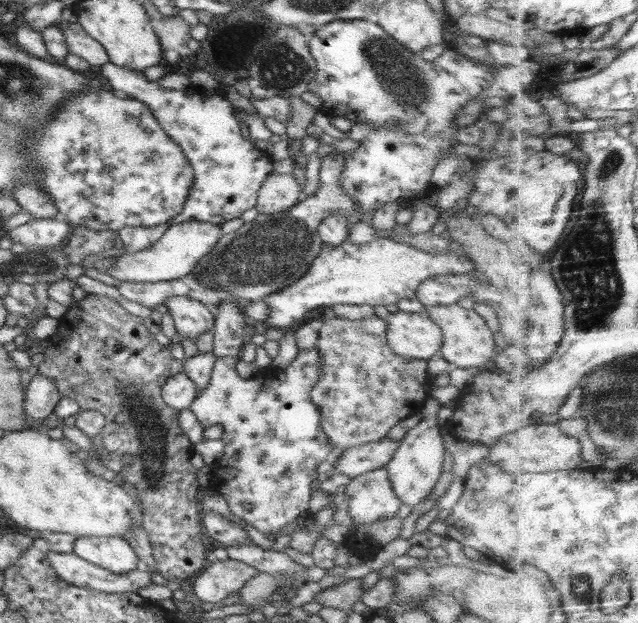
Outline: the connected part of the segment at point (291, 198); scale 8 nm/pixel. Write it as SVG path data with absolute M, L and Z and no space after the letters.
M299 172L270 174L257 195L256 210L260 214L276 214L292 208L302 199L304 188L298 182Z

